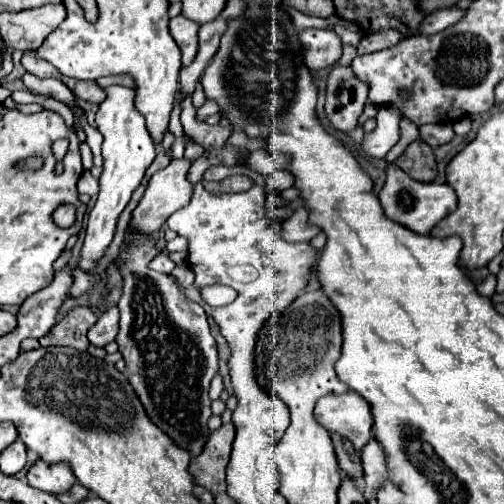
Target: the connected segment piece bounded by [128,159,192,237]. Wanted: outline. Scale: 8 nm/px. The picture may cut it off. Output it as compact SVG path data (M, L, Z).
M174 159L170 161L168 167L156 171L144 191L144 197L142 201L138 203L138 207L132 211L132 219L130 219L130 227L132 231L140 231L142 235L152 235L156 237L156 233L160 231L160 227L164 225L166 217L170 217L174 211L178 211L180 207L184 207L188 201L190 201L190 195L192 195L192 185L188 183L186 179L186 173L188 173L188 167L190 167L190 161L188 159Z

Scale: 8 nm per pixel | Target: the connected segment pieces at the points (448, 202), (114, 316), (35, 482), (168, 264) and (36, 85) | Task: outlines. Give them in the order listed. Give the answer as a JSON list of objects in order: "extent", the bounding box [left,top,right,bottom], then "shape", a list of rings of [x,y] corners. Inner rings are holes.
[{"extent":[378,163,456,235],"shape":[[[388,163],[388,167],[386,167],[386,183],[384,183],[382,191],[378,193],[378,199],[380,199],[380,205],[388,219],[398,221],[406,229],[420,233],[420,235],[428,235],[428,231],[440,219],[444,219],[448,213],[452,213],[452,209],[456,209],[456,193],[452,187],[448,187],[446,183],[438,185],[438,183],[414,181],[394,163]]]},{"extent":[88,305,120,347],"shape":[[[114,305],[108,311],[104,311],[96,321],[96,325],[88,331],[88,341],[96,347],[106,347],[118,335],[118,321],[120,321],[120,311]]]},{"extent":[26,459,76,493],"shape":[[[38,459],[26,473],[28,483],[40,491],[46,493],[64,493],[68,491],[74,483],[76,477],[70,469],[68,463],[60,461],[60,463],[46,463],[42,459]]]},{"extent":[148,255,174,273],"shape":[[[158,255],[158,257],[154,257],[154,259],[150,261],[148,267],[154,269],[154,271],[158,271],[158,273],[170,273],[170,271],[174,269],[174,263],[172,263],[166,255]]]},{"extent":[22,73,76,109],"shape":[[[26,73],[22,77],[24,85],[28,87],[28,91],[32,93],[38,93],[38,95],[46,95],[46,97],[52,97],[64,105],[68,105],[70,109],[76,107],[76,97],[72,91],[68,91],[68,87],[64,83],[60,83],[60,79],[40,79],[32,73]]]}]

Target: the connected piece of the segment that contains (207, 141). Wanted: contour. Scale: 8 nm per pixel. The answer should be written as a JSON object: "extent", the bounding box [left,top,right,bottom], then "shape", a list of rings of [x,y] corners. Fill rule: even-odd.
{"extent":[176,88,234,151],"shape":[[[180,88],[176,92],[176,102],[180,101],[182,110],[180,121],[188,136],[206,151],[210,149],[222,149],[228,141],[228,135],[232,135],[234,127],[225,116],[221,116],[220,123],[214,127],[196,120],[196,109],[191,104],[191,97],[183,97]]]}

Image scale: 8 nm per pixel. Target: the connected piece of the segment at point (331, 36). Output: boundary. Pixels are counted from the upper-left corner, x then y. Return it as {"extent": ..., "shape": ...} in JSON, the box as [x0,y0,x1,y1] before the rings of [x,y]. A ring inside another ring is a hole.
{"extent":[298,29,342,71],"shape":[[[304,29],[298,33],[298,39],[310,71],[330,67],[342,55],[342,41],[332,29]]]}

